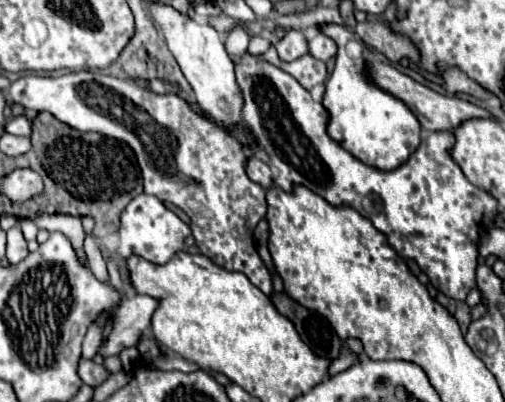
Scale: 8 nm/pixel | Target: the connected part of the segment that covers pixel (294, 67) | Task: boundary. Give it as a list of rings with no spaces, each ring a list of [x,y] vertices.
[[[269,47],[269,51],[265,55],[261,55],[261,59],[269,61],[275,67],[283,69],[285,73],[293,75],[305,89],[311,89],[311,87],[315,87],[315,85],[319,85],[319,83],[323,83],[327,79],[327,67],[325,67],[325,63],[319,61],[319,59],[315,59],[313,55],[303,55],[303,57],[295,59],[295,61],[287,63],[287,61],[279,59],[275,47]]]

